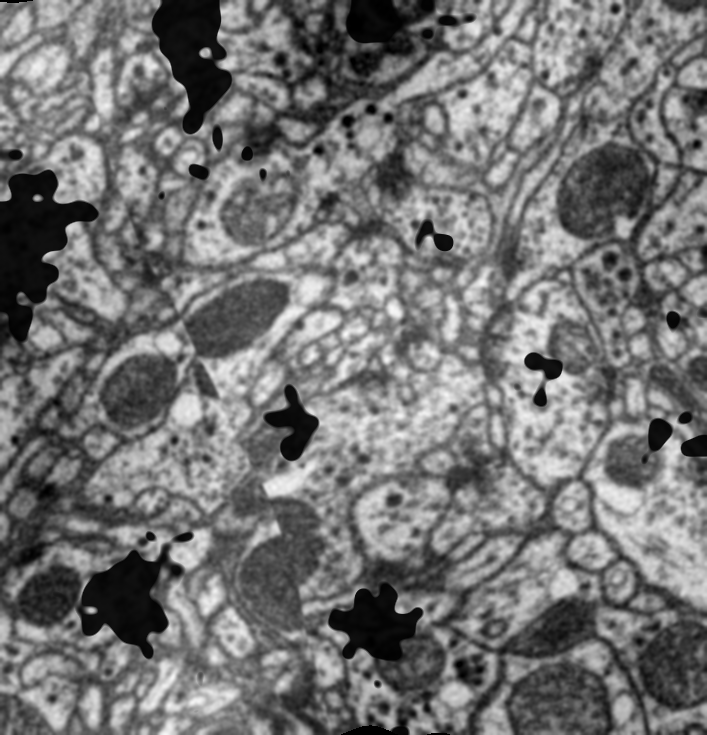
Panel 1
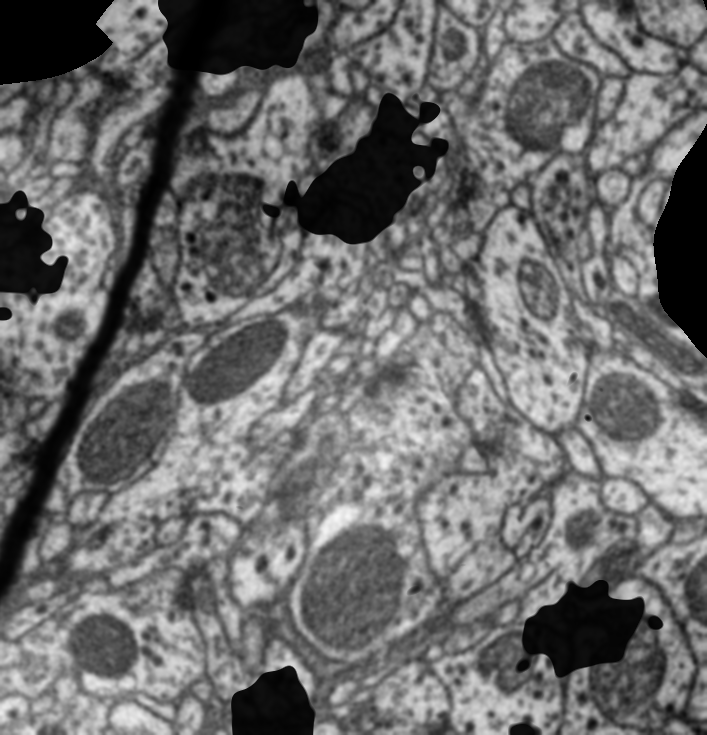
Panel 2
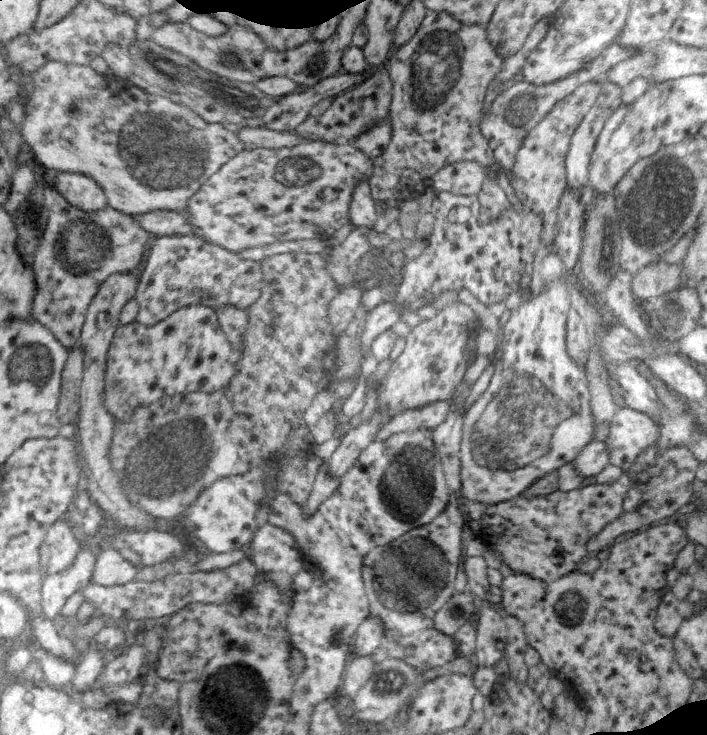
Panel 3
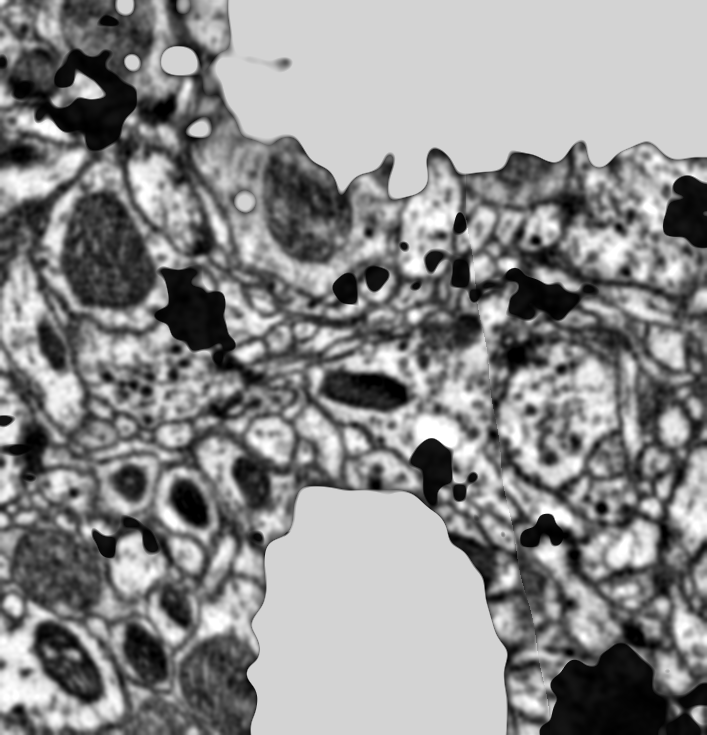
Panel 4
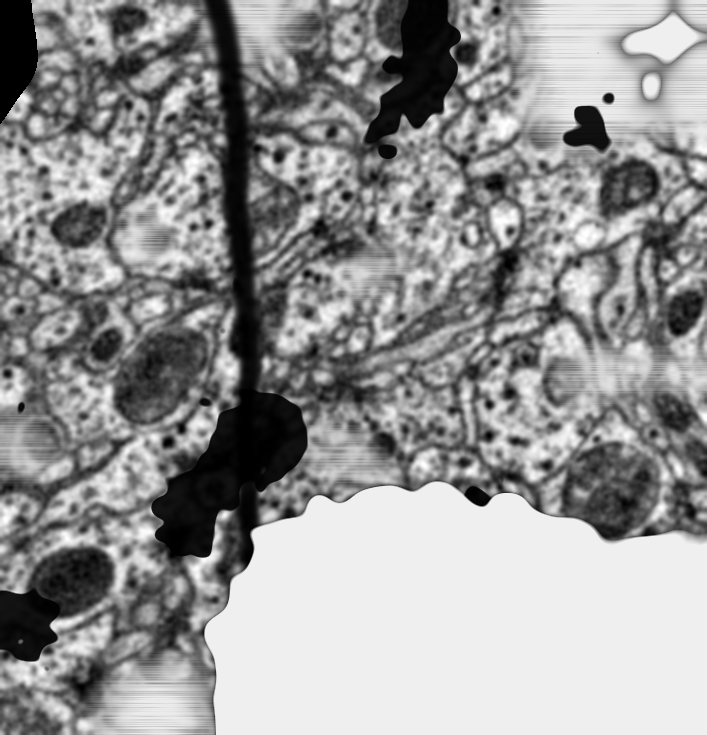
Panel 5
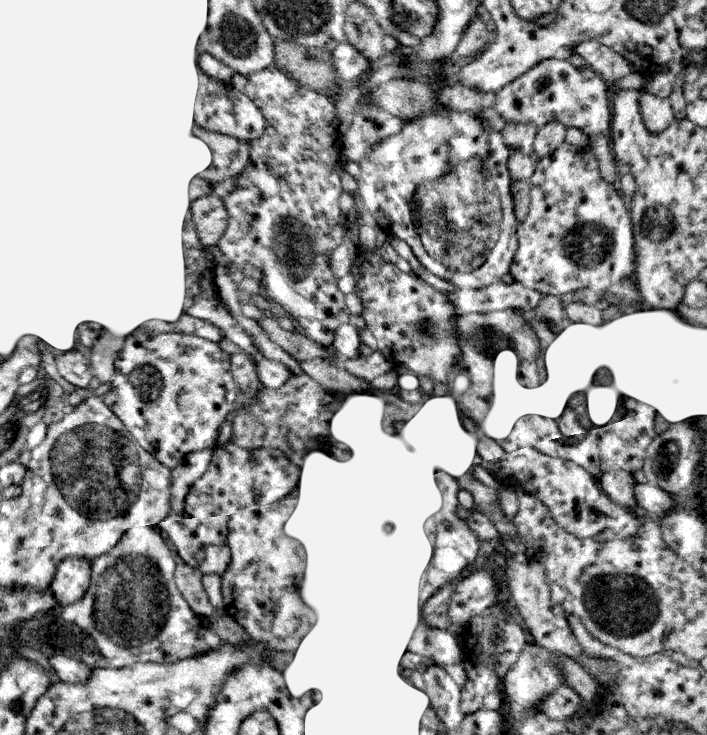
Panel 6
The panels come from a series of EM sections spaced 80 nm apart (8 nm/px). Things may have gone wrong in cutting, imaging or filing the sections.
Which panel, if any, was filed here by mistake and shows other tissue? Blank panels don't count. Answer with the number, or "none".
4

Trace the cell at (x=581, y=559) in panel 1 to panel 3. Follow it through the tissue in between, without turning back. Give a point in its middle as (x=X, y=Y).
(x=80, y=189)

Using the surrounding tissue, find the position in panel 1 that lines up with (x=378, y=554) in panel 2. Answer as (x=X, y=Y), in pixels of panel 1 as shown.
(x=301, y=523)

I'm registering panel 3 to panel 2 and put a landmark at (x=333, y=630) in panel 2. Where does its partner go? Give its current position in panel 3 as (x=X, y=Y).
(x=145, y=492)

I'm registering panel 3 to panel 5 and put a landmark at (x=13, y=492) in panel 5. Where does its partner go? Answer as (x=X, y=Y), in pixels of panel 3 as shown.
(x=349, y=725)

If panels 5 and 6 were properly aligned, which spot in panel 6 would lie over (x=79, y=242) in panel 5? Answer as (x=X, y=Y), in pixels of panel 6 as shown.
(x=655, y=242)

